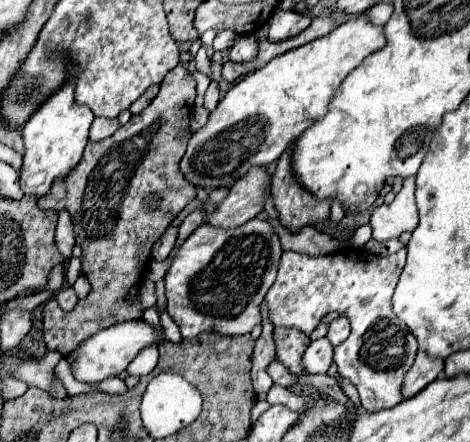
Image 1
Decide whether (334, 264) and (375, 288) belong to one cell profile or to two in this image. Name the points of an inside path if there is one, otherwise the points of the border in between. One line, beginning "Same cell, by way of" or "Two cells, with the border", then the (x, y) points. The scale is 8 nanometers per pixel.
Same cell, by way of (358, 280)

